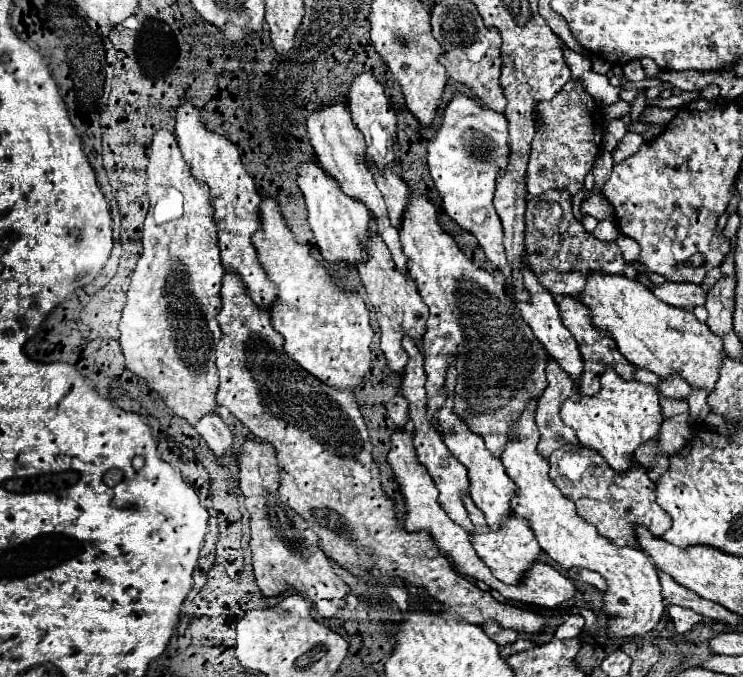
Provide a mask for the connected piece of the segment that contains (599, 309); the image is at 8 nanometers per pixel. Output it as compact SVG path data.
M590 274L580 300L592 310L594 326L606 330L616 340L618 350L628 362L660 378L668 378L668 374L676 372L690 386L712 392L724 352L722 340L712 334L704 322L698 322L692 312L658 300L644 284L624 276Z

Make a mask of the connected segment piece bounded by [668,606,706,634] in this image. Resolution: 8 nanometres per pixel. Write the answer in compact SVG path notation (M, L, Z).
M670 606L668 608L668 614L670 618L674 620L674 626L676 626L676 632L678 634L684 634L688 628L692 628L696 622L704 622L706 618L702 618L700 614L692 612L692 610L686 610L686 608L680 608L680 606Z

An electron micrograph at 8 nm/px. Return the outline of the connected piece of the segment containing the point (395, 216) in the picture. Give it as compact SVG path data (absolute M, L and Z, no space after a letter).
M366 160L366 166L374 174L376 186L380 188L380 192L382 192L382 196L386 200L388 218L390 218L392 226L398 228L400 226L400 216L404 212L404 204L408 204L408 188L406 188L406 184L398 176L394 176L390 168L378 170L378 166L372 160Z

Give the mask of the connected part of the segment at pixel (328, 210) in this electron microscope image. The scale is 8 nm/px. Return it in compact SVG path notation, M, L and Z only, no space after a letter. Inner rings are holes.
M302 160L298 164L298 186L306 198L308 206L308 222L316 238L316 246L320 248L326 262L348 262L356 264L358 260L366 260L360 242L368 238L368 220L370 212L364 204L340 190L340 182L334 180L318 160Z

